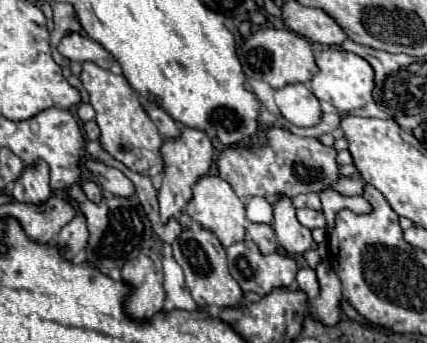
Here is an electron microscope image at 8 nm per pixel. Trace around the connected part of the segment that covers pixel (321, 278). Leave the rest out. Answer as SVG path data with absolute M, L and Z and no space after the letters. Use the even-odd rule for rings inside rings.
M320 258L318 266L316 266L316 274L318 274L318 282L320 282L320 296L316 300L312 300L312 316L316 320L320 320L322 324L336 324L342 318L342 310L340 310L340 300L342 300L342 284L338 280L338 276L334 274L334 270L330 268L326 258Z

